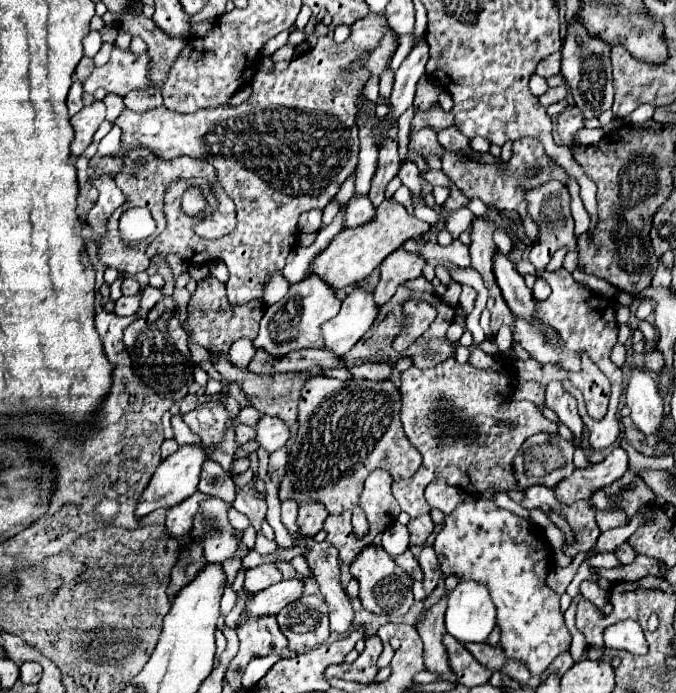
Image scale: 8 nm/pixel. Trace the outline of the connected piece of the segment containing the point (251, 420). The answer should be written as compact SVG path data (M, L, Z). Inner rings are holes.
M251 406L243 408L241 414L239 414L239 422L241 424L249 424L249 426L255 426L259 422L259 418L261 418L261 414L255 408L251 408Z

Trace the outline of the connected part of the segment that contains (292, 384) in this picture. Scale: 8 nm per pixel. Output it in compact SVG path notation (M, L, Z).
M213 356L213 364L215 370L229 382L235 382L251 400L255 400L255 408L261 414L269 414L269 416L277 416L283 418L291 430L291 439L294 439L298 430L298 404L303 384L307 382L309 376L321 376L325 372L325 368L313 366L307 372L289 372L289 374L273 374L273 376L257 376L253 372L249 372L247 368L235 368L231 366L231 362L227 360L229 356Z

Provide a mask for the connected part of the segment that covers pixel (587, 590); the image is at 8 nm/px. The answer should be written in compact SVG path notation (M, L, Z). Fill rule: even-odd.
M583 580L583 582L581 582L581 594L583 594L583 598L587 598L589 602L593 602L597 608L603 608L603 606L609 602L607 590L599 588L597 582L593 582L593 580Z

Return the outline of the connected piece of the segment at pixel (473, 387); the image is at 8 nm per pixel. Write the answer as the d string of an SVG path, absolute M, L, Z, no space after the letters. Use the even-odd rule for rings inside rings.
M449 358L447 362L419 370L411 366L401 374L401 398L403 398L403 408L401 408L401 422L403 430L409 438L409 442L419 450L423 462L419 470L409 478L409 480L399 480L393 482L391 490L393 496L397 498L399 506L403 512L407 512L411 518L425 514L425 496L423 490L429 482L435 478L447 480L451 486L461 488L463 492L469 494L481 494L489 488L497 490L515 490L517 482L513 476L513 466L511 460L521 448L521 444L527 440L527 436L533 436L537 432L549 432L551 436L557 434L557 424L547 420L533 402L517 402L511 398L511 388L515 388L515 380L509 378L503 372L493 372L493 370L475 370L471 364L459 364L455 358ZM505 418L511 420L513 426L497 426L497 420Z

